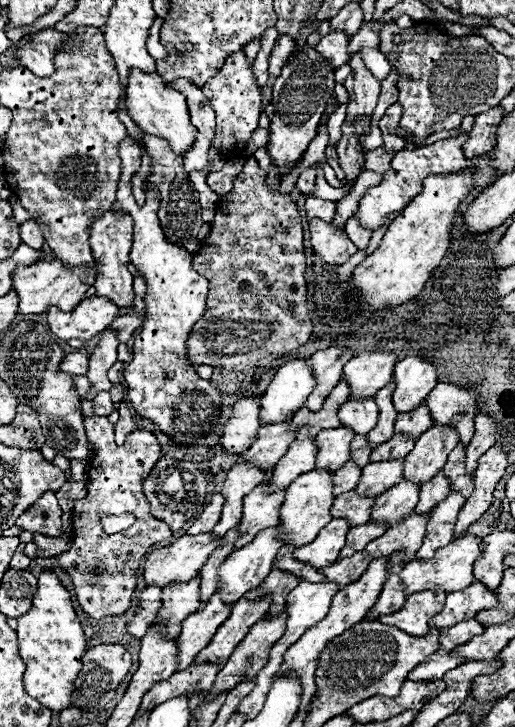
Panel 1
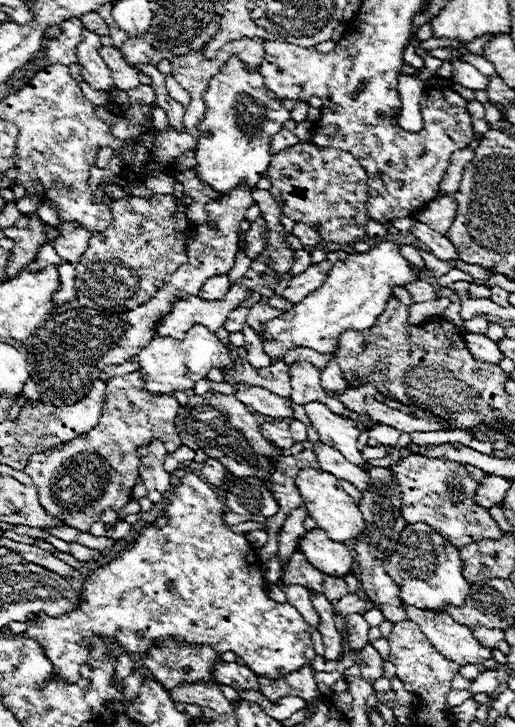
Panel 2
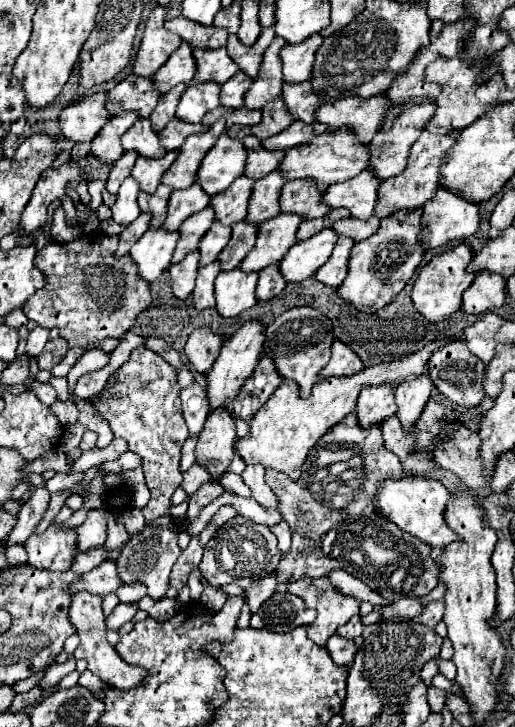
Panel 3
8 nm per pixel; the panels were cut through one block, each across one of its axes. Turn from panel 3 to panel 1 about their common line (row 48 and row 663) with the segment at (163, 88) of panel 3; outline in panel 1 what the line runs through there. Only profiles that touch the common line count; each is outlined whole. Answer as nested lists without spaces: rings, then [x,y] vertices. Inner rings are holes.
[[[214,594],[202,610],[190,614],[188,620],[182,622],[182,632],[176,638],[176,646],[178,646],[176,672],[180,672],[182,668],[188,668],[194,662],[198,652],[204,646],[208,646],[216,628],[224,624],[228,616],[230,616],[230,606],[220,602],[218,594]]]

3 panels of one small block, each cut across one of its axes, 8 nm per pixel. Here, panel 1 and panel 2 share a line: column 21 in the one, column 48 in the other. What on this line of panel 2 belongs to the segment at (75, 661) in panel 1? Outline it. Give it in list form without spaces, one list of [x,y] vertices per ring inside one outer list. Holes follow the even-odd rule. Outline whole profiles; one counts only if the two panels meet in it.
[[[187,473],[170,494],[168,506],[164,508],[164,512],[170,516],[170,524],[166,528],[146,524],[122,554],[84,576],[84,590],[80,598],[82,604],[78,610],[58,618],[38,614],[36,618],[40,624],[32,624],[24,634],[38,638],[44,644],[44,650],[48,652],[46,656],[54,662],[56,672],[70,682],[80,676],[80,664],[84,664],[88,658],[88,650],[82,648],[78,640],[92,634],[114,640],[120,648],[126,648],[134,656],[146,654],[152,646],[156,646],[156,642],[168,638],[184,640],[188,644],[208,644],[214,646],[216,652],[234,652],[236,656],[244,658],[252,672],[270,680],[280,680],[282,676],[300,670],[304,664],[316,658],[310,626],[294,606],[284,606],[266,596],[266,584],[260,574],[262,562],[254,554],[254,548],[244,534],[232,532],[222,522],[222,508],[224,504],[212,486],[197,475]]]

